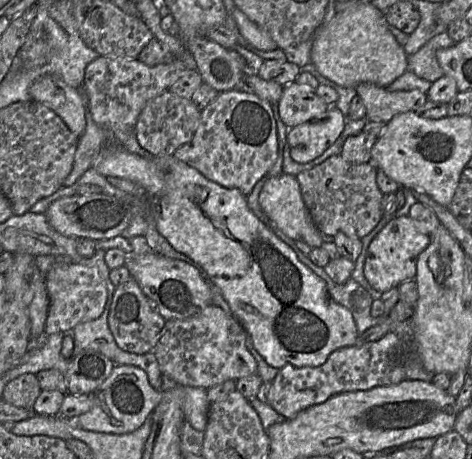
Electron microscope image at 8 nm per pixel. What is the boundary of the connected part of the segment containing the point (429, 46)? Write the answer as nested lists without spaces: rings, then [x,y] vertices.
[[[445,31],[436,35],[423,45],[416,53],[408,55],[408,71],[419,78],[435,82],[445,75],[437,59],[437,51],[449,48],[455,44],[454,40]]]

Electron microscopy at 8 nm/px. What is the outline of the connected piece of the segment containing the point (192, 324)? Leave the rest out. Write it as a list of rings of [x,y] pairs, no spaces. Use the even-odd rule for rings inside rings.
[[[210,304],[198,315],[165,322],[153,351],[161,373],[178,385],[209,389],[226,380],[258,373],[256,360],[246,347],[246,331],[233,315]]]

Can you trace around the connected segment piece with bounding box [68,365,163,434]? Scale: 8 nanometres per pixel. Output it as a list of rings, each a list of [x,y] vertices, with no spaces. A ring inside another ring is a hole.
[[[114,365],[109,377],[94,391],[92,408],[84,414],[68,419],[75,419],[85,430],[126,434],[138,429],[151,416],[162,396],[161,391],[150,385],[143,369],[132,365]]]

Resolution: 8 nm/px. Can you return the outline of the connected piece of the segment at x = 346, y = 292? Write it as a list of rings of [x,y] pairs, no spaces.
[[[312,267],[312,272],[323,279],[332,299],[352,313],[359,334],[384,319],[384,317],[375,318],[371,315],[372,297],[352,278],[343,284],[338,284],[331,279],[324,268]]]

